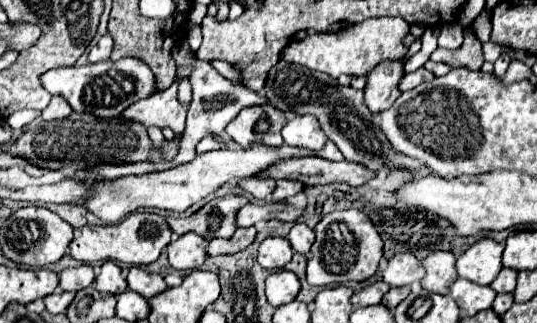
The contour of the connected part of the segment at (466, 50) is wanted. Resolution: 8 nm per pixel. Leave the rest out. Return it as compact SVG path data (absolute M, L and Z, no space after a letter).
M471 27L465 29L465 41L459 49L455 51L447 51L447 49L436 49L431 54L431 61L439 63L447 63L453 69L457 67L467 67L471 71L481 69L483 65L483 51L481 51L481 43L475 39L475 35L471 33Z

